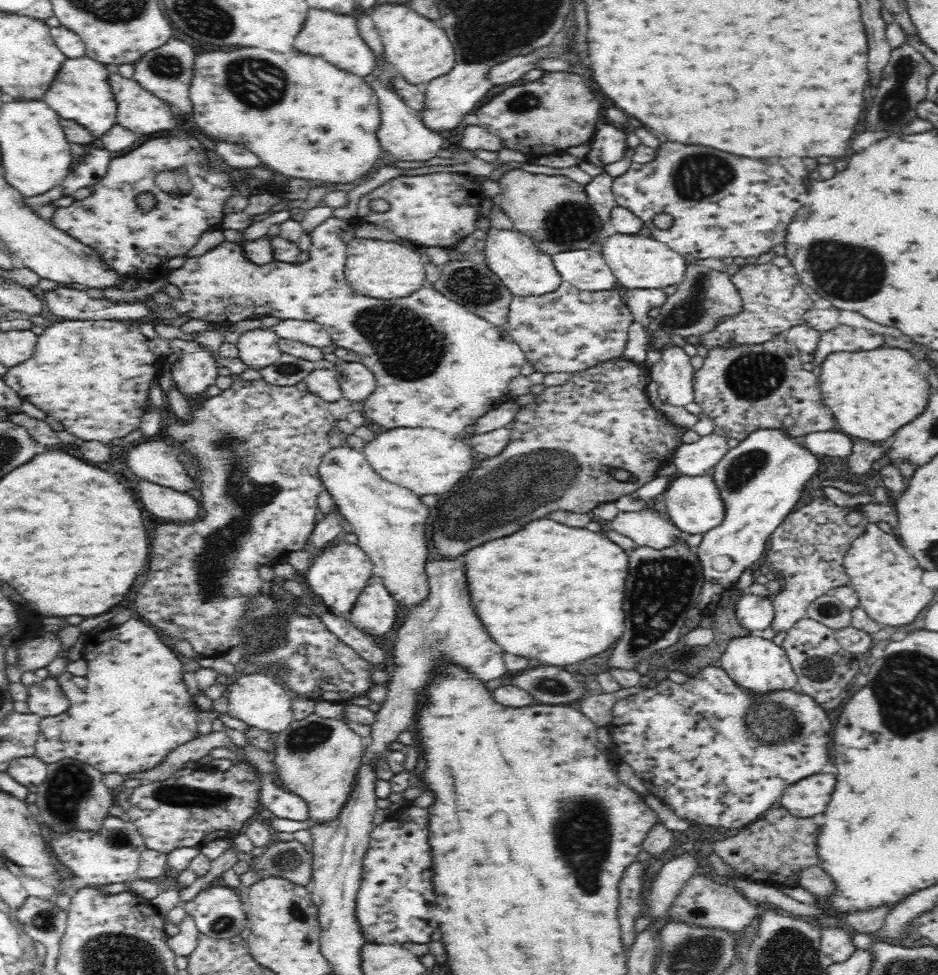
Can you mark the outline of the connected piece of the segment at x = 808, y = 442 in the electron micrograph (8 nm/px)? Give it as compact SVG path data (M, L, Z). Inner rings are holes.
M833 429L804 434L796 439L796 443L798 447L802 447L815 457L832 456L844 459L850 454L854 441L837 429Z

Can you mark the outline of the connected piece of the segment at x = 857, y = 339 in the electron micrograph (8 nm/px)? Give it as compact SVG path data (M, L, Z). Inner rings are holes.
M839 325L833 330L820 334L818 345L812 357L812 372L816 377L817 388L820 386L819 374L822 364L828 356L840 352L856 354L856 352L872 352L886 346L884 336L876 332L866 330L863 327Z

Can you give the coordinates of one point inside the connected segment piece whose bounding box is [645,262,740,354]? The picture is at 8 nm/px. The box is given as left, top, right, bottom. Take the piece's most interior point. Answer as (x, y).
(703, 294)

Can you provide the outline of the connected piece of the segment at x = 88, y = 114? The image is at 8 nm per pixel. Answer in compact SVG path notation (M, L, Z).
M52 27L51 32L54 44L67 59L43 100L56 112L58 118L74 122L88 133L92 143L99 144L108 130L117 126L116 101L113 100L112 91L106 83L109 72L105 65L87 57L84 42L76 34L58 27Z

